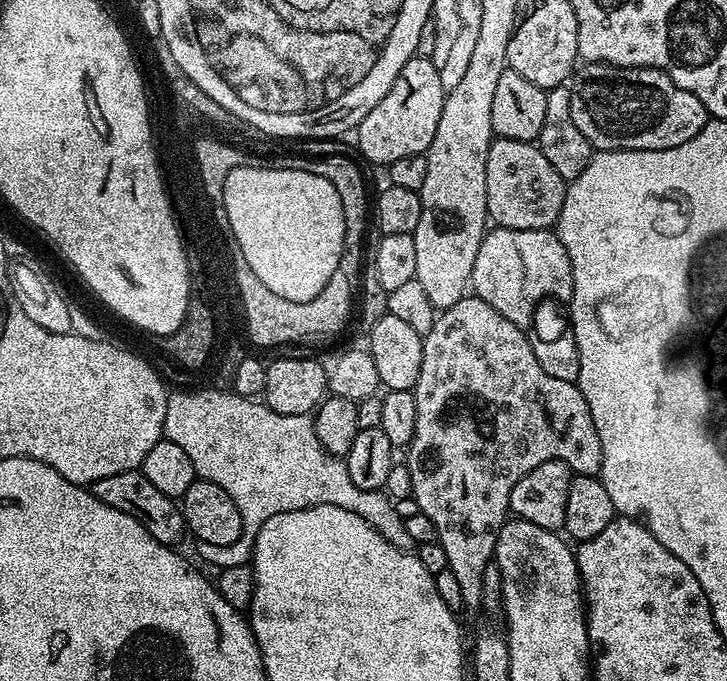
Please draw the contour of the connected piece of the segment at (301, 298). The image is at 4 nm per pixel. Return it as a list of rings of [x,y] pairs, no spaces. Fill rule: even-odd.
[[[263,166],[258,168],[235,168],[230,170],[230,174],[224,183],[224,200],[226,217],[229,218],[230,230],[236,239],[235,247],[246,258],[250,270],[258,274],[258,278],[266,286],[266,290],[271,290],[273,294],[279,294],[282,298],[290,298],[290,302],[310,302],[314,294],[322,291],[322,286],[330,282],[337,275],[336,272],[342,268],[344,259],[344,235],[340,232],[340,204],[336,204],[336,192],[324,184],[324,180],[316,180],[316,176],[304,176],[304,172],[284,172],[280,166]]]

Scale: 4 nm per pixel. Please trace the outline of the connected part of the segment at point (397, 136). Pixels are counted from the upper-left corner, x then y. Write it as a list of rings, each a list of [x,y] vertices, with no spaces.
[[[413,56],[402,66],[398,78],[394,78],[394,86],[386,90],[386,98],[382,98],[355,129],[354,137],[360,143],[361,154],[372,164],[387,166],[410,154],[427,153],[434,130],[438,130],[438,118],[442,118],[445,95],[446,89],[438,79],[432,59]]]

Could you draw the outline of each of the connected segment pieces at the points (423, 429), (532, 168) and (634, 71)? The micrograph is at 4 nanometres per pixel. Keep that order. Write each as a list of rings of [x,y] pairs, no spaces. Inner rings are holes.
[[[466,294],[454,306],[443,309],[437,315],[434,326],[426,333],[424,345],[422,346],[422,370],[418,374],[418,382],[415,388],[411,389],[412,397],[416,403],[416,417],[414,418],[414,436],[409,442],[406,455],[408,455],[408,480],[412,483],[412,496],[416,499],[415,507],[430,522],[434,522],[436,539],[446,550],[446,562],[448,571],[454,574],[458,581],[458,587],[462,590],[464,608],[479,609],[482,600],[482,572],[487,563],[494,560],[496,555],[496,535],[500,533],[500,527],[504,524],[510,509],[508,499],[518,486],[518,482],[527,472],[534,470],[534,466],[542,466],[542,462],[560,460],[567,464],[577,476],[599,477],[600,467],[602,466],[602,442],[598,438],[598,430],[594,426],[594,418],[590,414],[590,406],[586,406],[586,398],[580,393],[579,384],[562,382],[562,378],[554,378],[538,366],[538,358],[534,358],[532,340],[527,336],[525,329],[514,326],[510,318],[502,318],[498,310],[494,310],[492,304],[482,302],[482,298],[475,294]]]
[[[493,139],[486,158],[486,206],[493,225],[514,230],[552,228],[564,205],[566,182],[535,143]]]
[[[584,62],[575,69],[570,80],[570,87],[572,90],[570,94],[570,118],[574,118],[574,126],[578,126],[578,130],[582,130],[584,137],[592,143],[593,149],[602,152],[613,152],[614,150],[670,150],[674,146],[682,146],[682,142],[690,142],[690,138],[694,138],[694,134],[698,134],[698,130],[706,127],[710,119],[706,106],[702,106],[702,102],[698,102],[698,98],[694,94],[690,94],[690,90],[682,90],[666,73],[657,68],[619,68],[617,64],[590,64]]]

